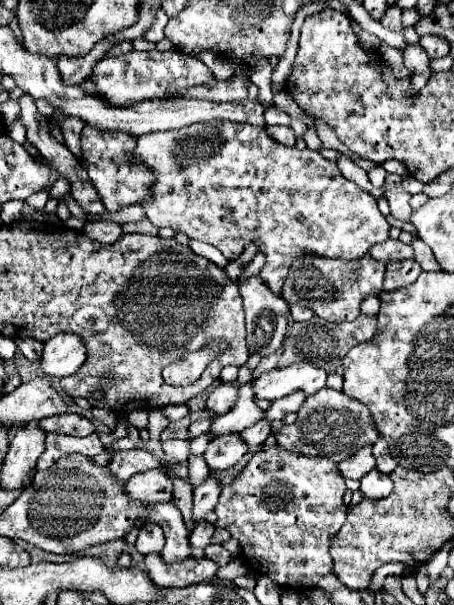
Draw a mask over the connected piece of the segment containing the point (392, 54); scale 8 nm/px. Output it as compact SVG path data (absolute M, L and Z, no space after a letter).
M381 43L381 47L379 47L379 51L381 51L381 55L387 59L387 63L393 67L393 71L395 71L395 75L399 75L399 77L403 77L403 75L409 75L409 71L407 71L407 67L403 65L403 59L401 59L401 53L395 49L395 47L391 47L391 45L387 45L387 43Z

